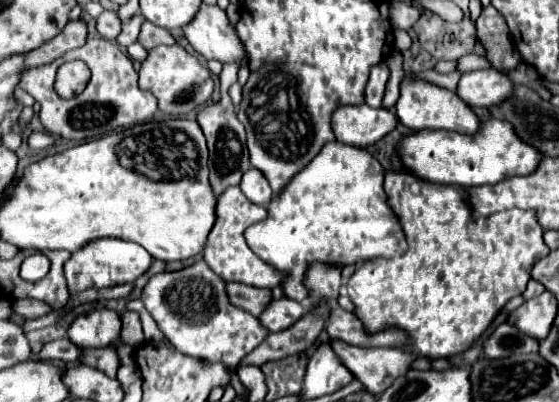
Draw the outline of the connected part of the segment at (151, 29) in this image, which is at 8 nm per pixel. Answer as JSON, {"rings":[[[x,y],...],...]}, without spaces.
{"rings":[[[145,21],[143,27],[141,27],[141,33],[139,33],[139,43],[149,51],[157,45],[175,45],[177,41],[173,39],[173,35],[167,29],[155,27],[153,23]]]}

